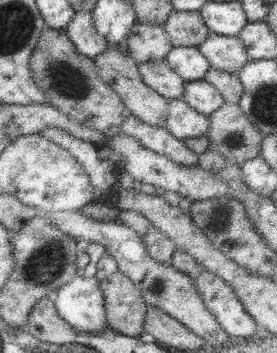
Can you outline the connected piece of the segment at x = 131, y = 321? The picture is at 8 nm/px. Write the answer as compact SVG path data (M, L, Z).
M116 271L100 280L99 288L104 299L106 326L117 334L139 337L147 305L140 296L138 286Z

